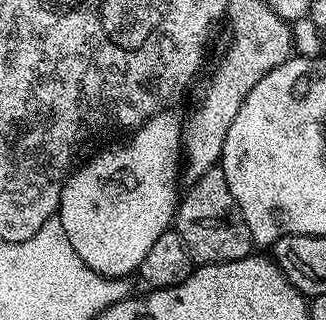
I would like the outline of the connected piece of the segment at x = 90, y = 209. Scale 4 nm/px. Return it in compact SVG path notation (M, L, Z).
M163 111L157 113L152 119L148 119L140 128L133 130L129 134L130 142L122 145L119 149L106 149L103 153L98 153L91 159L87 165L75 168L70 176L66 178L66 184L62 187L60 195L60 203L56 219L64 227L64 235L68 235L68 243L72 243L72 251L76 251L76 255L80 255L80 259L92 271L96 271L101 277L130 277L137 274L138 269L144 263L144 255L148 255L148 251L152 247L152 243L156 243L156 239L160 235L164 235L173 226L174 214L177 210L180 200L180 188L178 189L178 181L180 182L180 162L182 160L182 126L183 118L177 117L177 112Z

